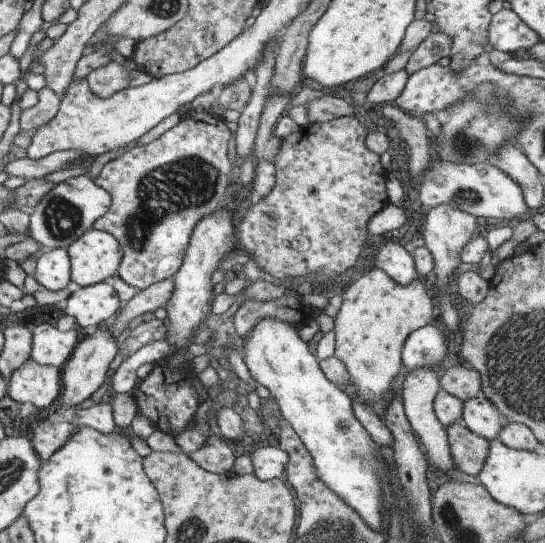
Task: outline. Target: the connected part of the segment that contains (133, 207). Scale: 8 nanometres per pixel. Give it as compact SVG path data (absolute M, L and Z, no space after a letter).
M205 111L191 113L154 141L128 149L120 157L106 162L93 180L109 194L110 204L107 211L91 224L91 228L109 232L117 240L122 258L116 274L136 291L173 277L182 264L190 233L197 220L217 210L217 204L227 198L227 187L235 166L227 157L231 132L225 124L221 117Z

